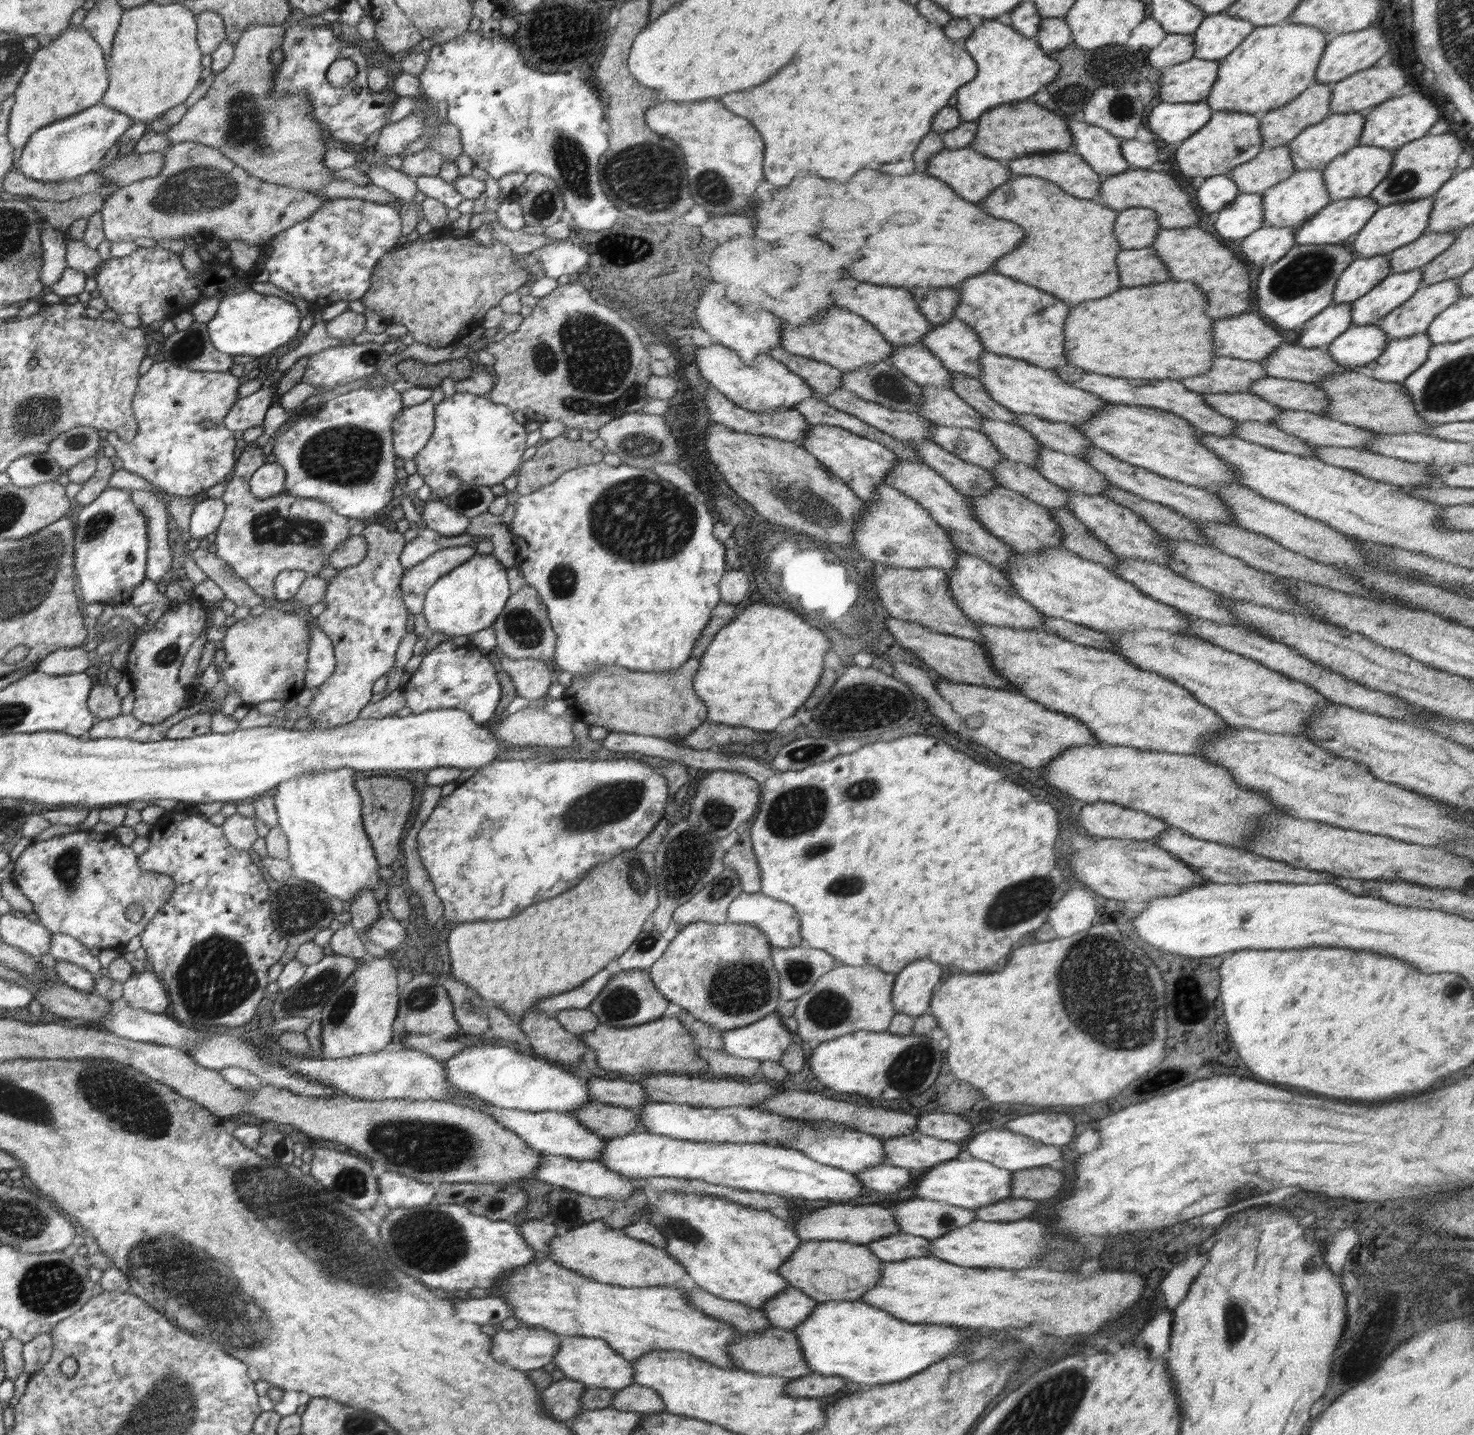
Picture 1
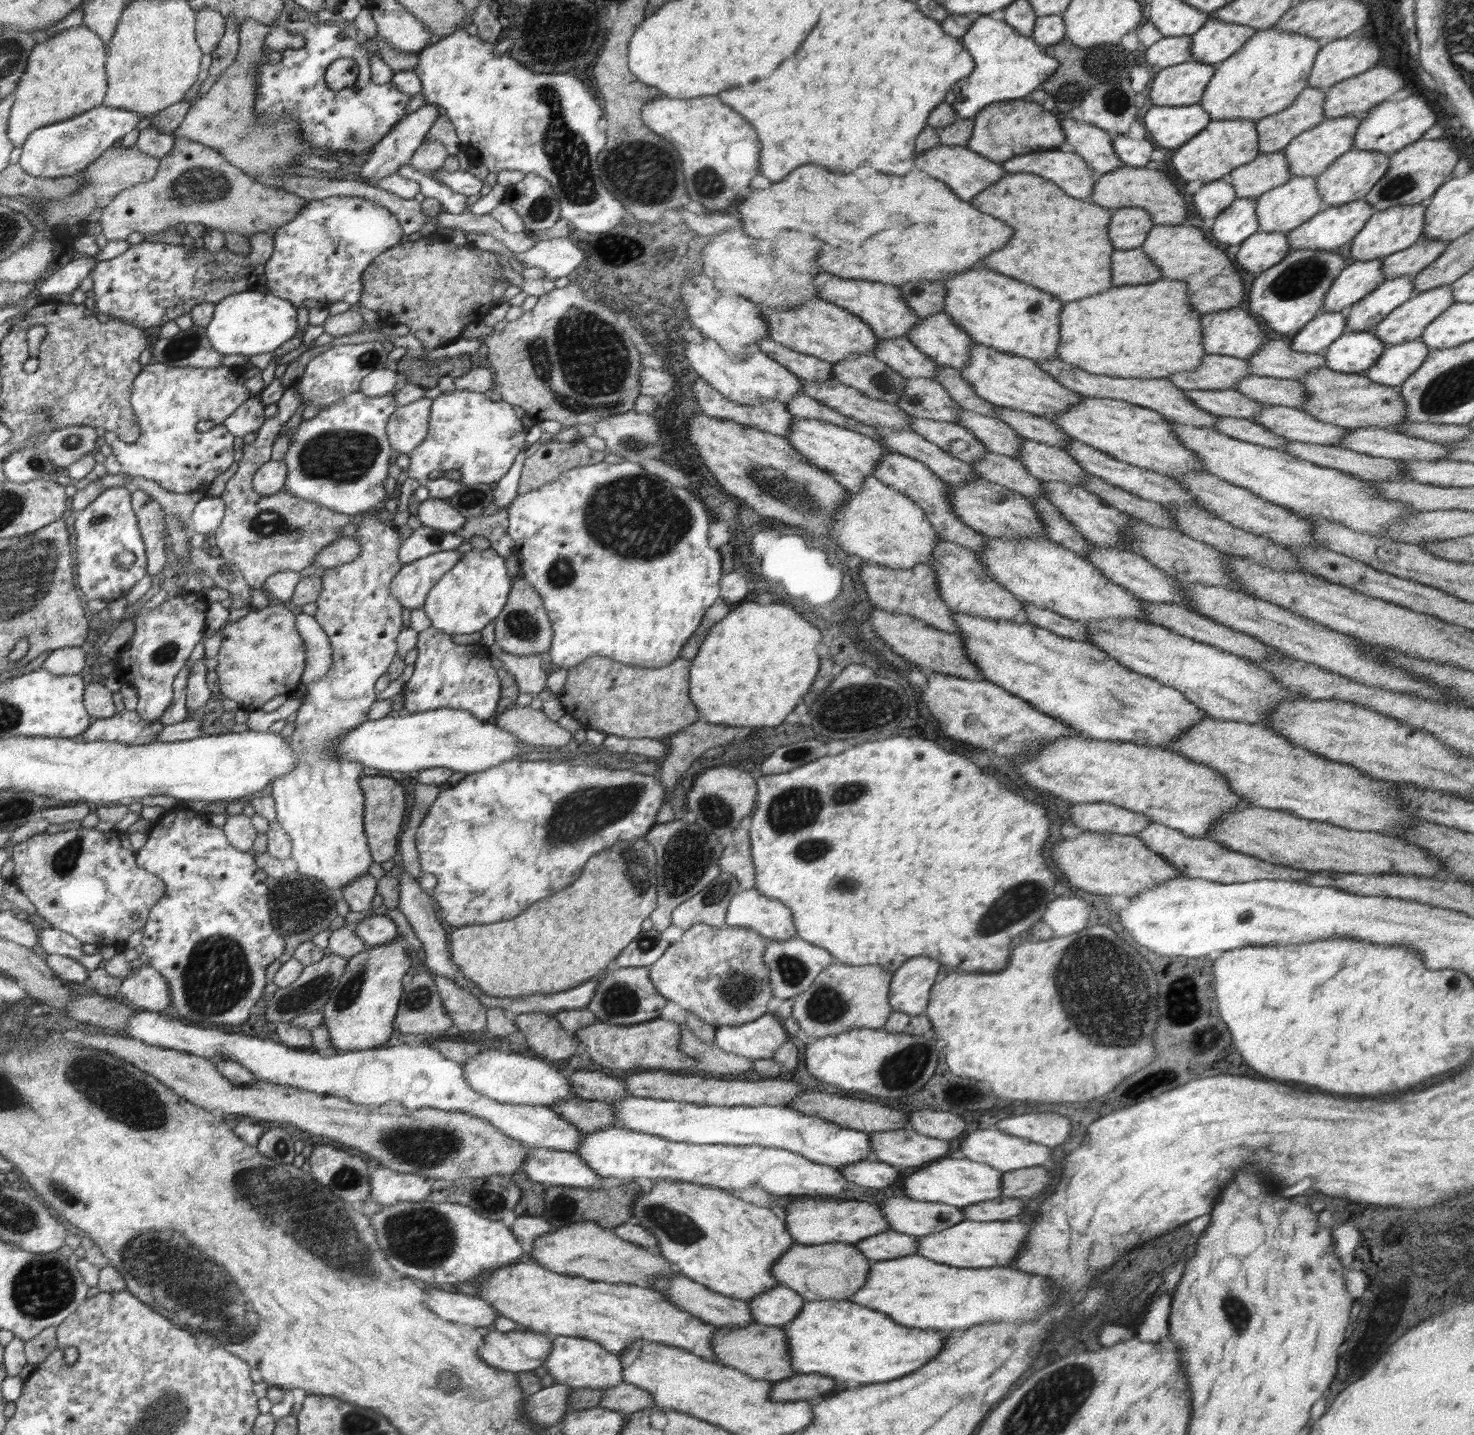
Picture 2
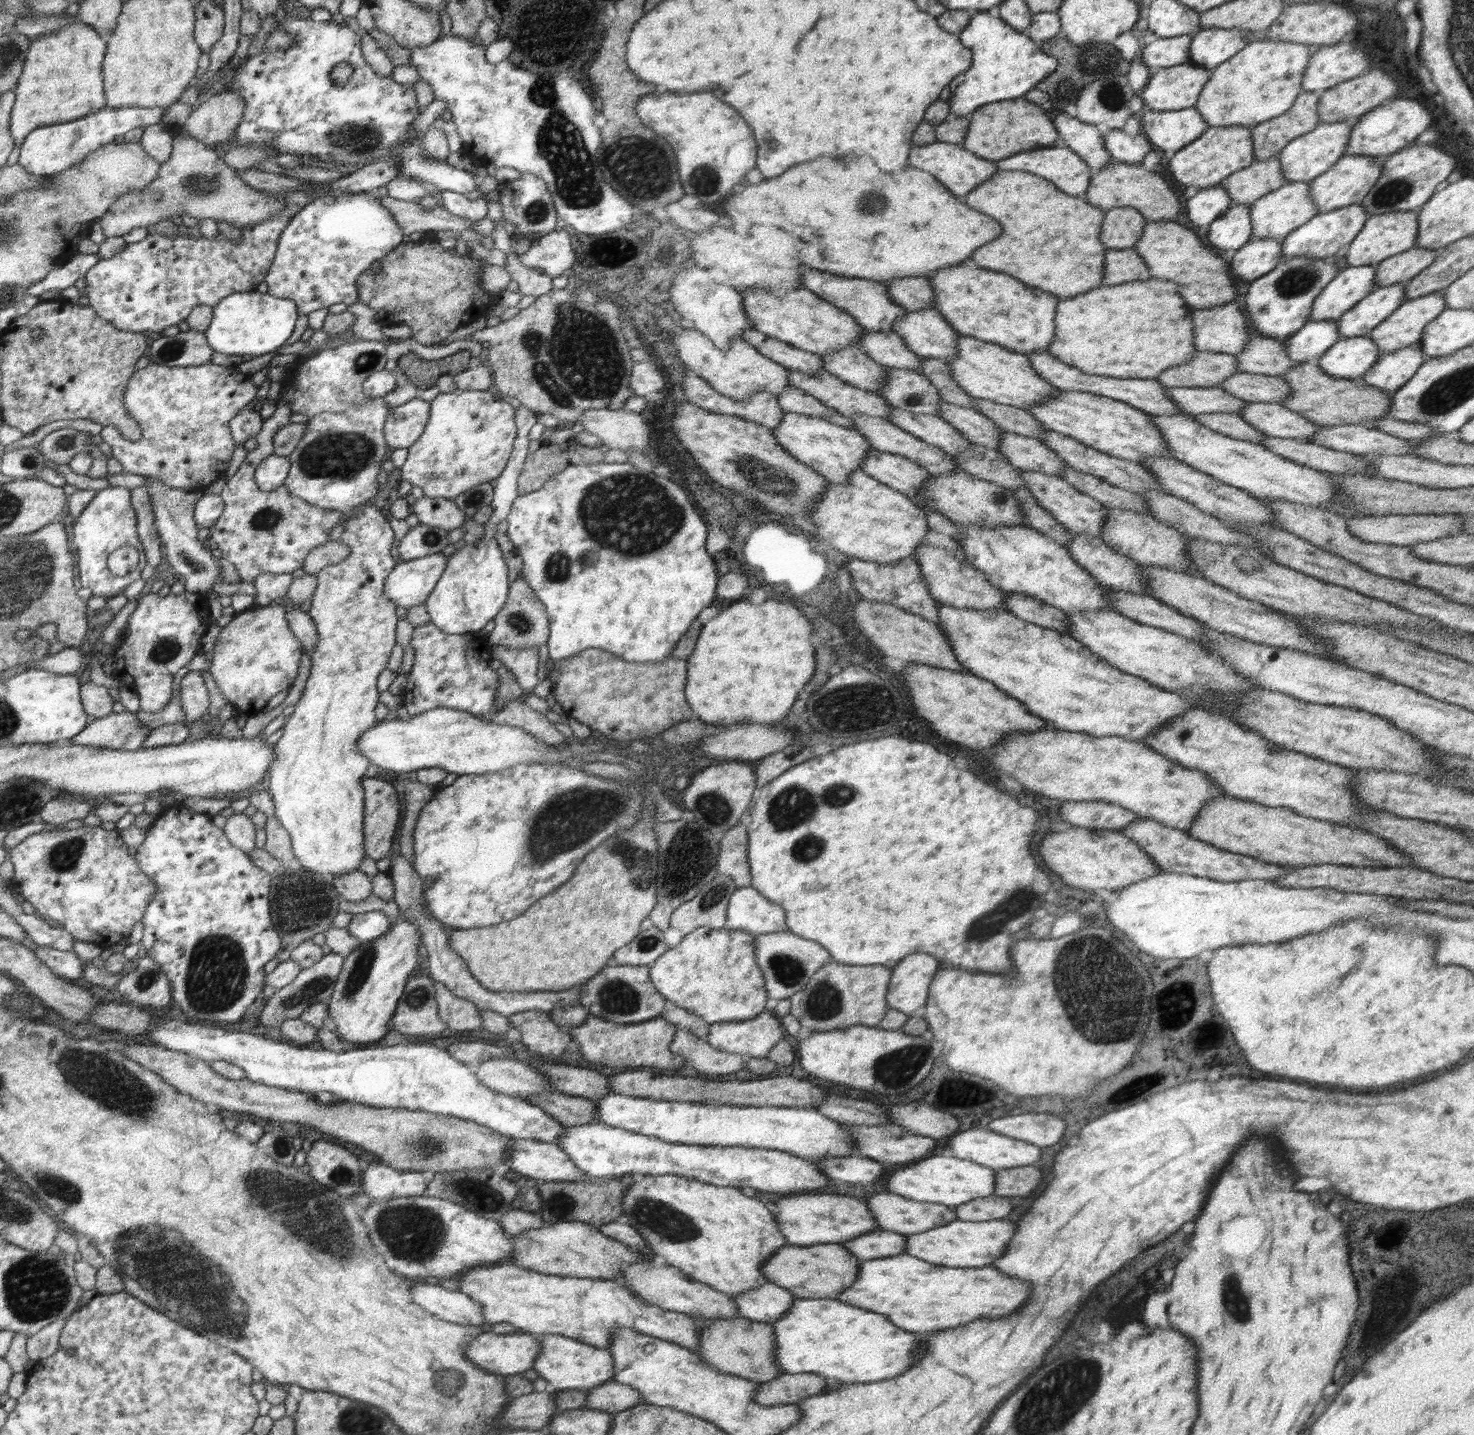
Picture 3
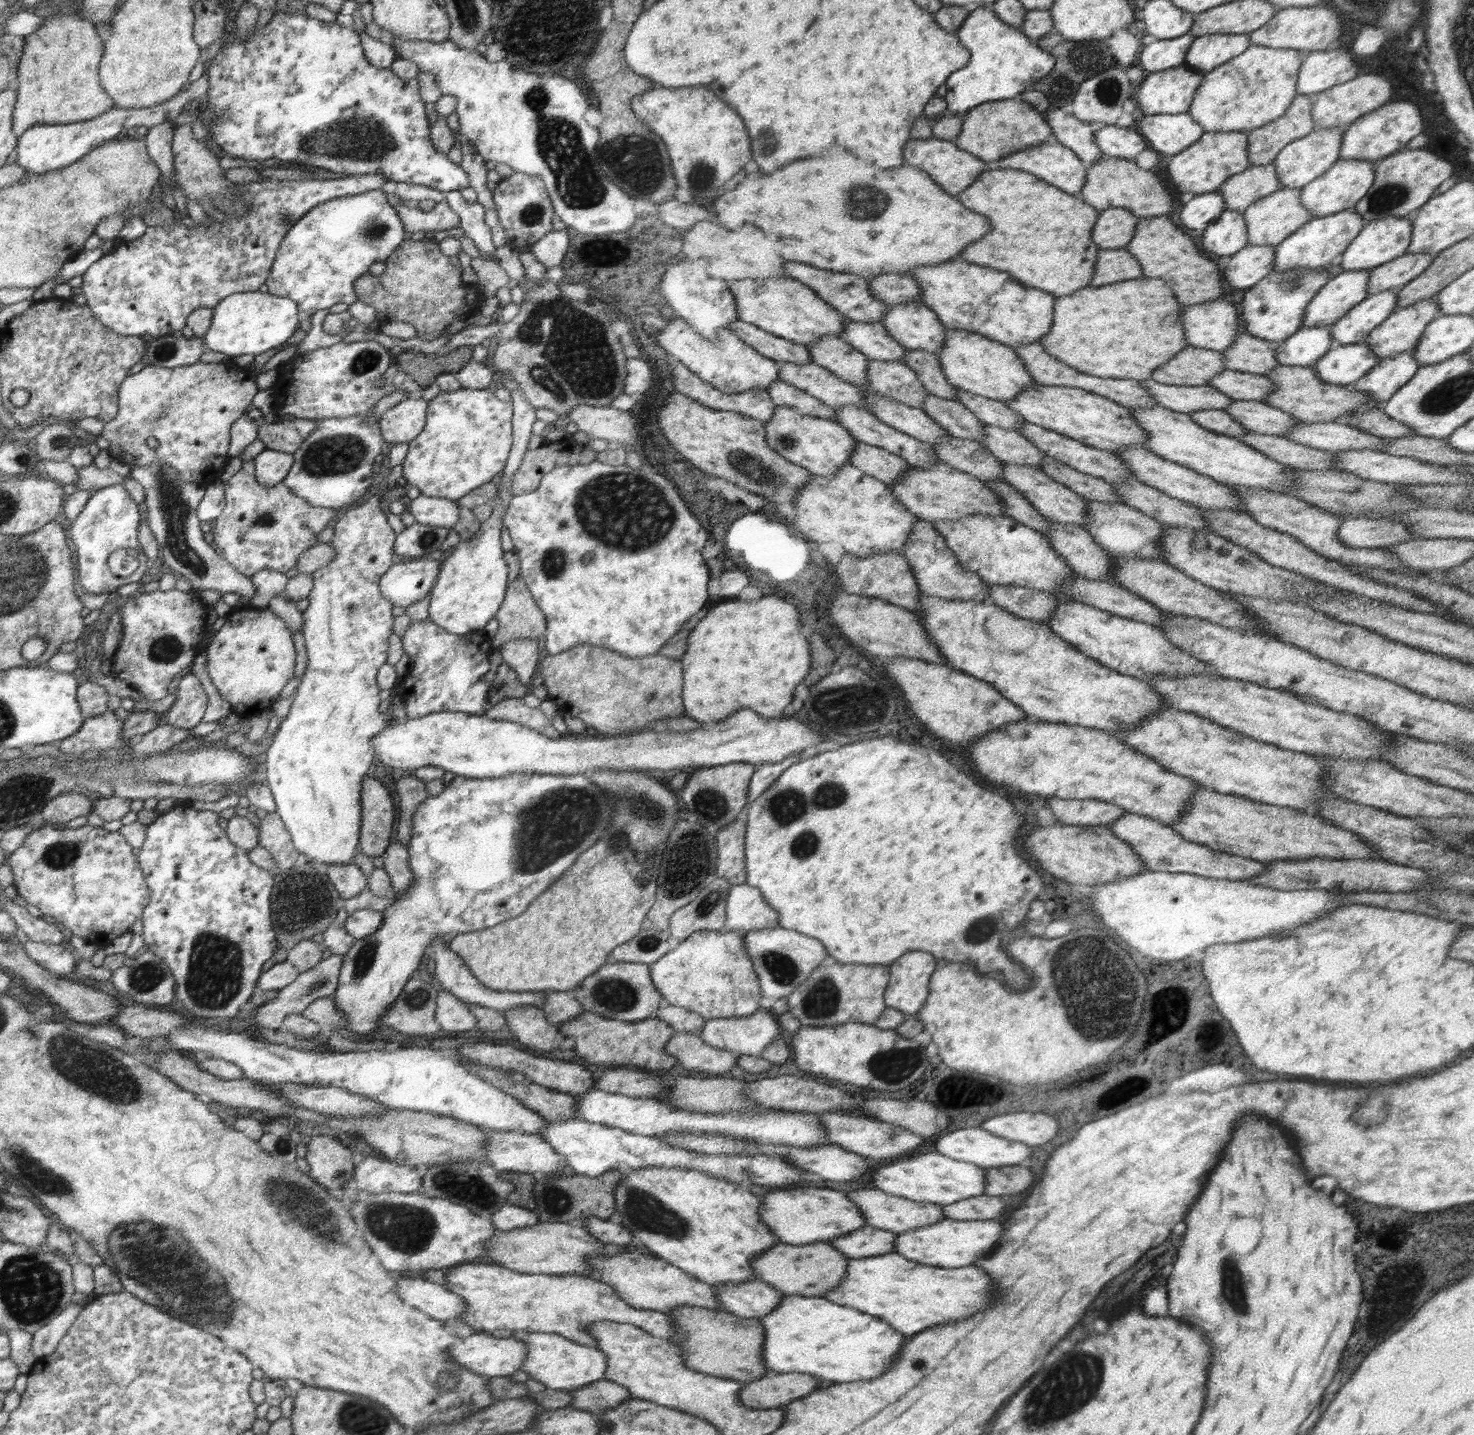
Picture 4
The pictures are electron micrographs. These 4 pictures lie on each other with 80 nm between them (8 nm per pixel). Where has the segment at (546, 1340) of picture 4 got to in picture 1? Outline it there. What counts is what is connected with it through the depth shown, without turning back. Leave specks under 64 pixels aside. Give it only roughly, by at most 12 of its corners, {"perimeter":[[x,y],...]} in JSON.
{"perimeter":[[561,1336],[564,1379],[620,1390],[634,1364],[606,1340]]}

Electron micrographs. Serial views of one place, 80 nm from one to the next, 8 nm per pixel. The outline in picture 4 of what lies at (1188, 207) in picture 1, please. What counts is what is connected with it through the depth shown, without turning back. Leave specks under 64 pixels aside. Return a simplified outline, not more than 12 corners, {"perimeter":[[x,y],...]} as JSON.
{"perimeter":[[1102,157],[1078,196],[1099,211],[1168,215],[1172,196],[1132,159]]}

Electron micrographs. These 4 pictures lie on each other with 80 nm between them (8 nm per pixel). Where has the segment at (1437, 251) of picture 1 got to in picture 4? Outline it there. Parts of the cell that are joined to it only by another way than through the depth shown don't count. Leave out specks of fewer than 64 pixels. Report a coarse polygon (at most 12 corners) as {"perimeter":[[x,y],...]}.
{"perimeter":[[1406,252],[1369,272],[1368,294],[1401,289],[1434,259]]}

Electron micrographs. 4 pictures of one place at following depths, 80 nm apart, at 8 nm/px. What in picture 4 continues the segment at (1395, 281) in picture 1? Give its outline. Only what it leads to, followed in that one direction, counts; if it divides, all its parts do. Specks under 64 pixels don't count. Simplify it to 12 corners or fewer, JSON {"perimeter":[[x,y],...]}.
{"perimeter":[[1399,289],[1368,295],[1330,328],[1331,348],[1362,344],[1390,316]]}

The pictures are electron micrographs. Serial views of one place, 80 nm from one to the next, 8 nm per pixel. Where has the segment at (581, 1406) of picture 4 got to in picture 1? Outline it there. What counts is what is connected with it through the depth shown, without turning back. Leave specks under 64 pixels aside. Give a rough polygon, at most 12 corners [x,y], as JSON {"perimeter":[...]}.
{"perimeter":[[635,1382],[617,1390],[608,1403],[624,1412],[665,1411],[653,1388]]}

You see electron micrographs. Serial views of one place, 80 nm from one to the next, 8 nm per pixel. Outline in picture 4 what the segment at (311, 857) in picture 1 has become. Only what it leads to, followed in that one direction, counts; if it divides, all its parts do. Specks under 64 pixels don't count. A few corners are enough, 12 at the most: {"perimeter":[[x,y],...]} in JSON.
{"perimeter":[[384,500],[345,510],[265,752],[302,858],[361,839],[399,561]]}

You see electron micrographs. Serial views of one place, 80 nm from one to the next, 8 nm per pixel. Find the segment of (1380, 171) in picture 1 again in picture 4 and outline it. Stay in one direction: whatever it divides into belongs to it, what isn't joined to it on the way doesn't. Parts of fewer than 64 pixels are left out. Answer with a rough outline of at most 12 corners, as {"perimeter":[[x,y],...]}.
{"perimeter":[[1338,160],[1302,188],[1300,205],[1322,217],[1353,208],[1377,161]]}

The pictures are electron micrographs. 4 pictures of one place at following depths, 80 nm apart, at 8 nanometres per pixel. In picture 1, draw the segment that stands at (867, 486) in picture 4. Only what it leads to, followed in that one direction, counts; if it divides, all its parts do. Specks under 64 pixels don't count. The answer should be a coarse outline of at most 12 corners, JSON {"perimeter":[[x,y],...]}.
{"perimeter":[[884,483],[855,522],[854,554],[956,570],[963,552],[928,510]]}

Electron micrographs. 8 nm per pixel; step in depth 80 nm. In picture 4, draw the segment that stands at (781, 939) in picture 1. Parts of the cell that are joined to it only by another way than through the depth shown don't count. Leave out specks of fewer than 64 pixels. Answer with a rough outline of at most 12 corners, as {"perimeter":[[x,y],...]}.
{"perimeter":[[732,886],[726,927],[758,931],[779,926],[779,912],[759,888]]}

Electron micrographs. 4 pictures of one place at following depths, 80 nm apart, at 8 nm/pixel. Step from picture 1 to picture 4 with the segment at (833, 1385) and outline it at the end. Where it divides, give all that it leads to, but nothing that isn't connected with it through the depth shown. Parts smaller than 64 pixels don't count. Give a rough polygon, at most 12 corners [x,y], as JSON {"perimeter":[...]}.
{"perimeter":[[770,1373],[746,1383],[740,1401],[769,1410],[802,1399],[821,1379]]}

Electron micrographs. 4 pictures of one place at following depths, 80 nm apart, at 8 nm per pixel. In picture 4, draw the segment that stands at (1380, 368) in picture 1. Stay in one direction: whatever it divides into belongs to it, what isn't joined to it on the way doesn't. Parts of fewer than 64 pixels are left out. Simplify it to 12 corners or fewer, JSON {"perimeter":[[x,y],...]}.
{"perimeter":[[1415,348],[1380,360],[1353,382],[1384,404],[1420,368]]}

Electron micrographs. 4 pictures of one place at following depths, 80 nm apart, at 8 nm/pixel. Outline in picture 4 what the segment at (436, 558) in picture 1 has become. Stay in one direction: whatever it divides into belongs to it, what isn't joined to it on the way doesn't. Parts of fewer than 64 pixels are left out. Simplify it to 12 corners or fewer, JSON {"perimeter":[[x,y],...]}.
{"perimeter":[[399,559],[380,591],[396,607],[430,596],[436,560]]}

